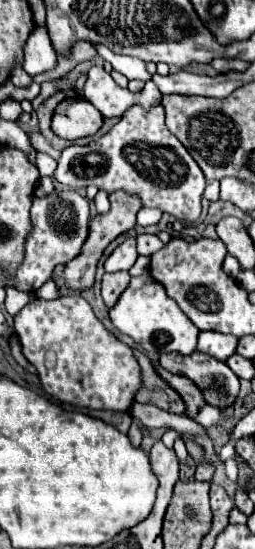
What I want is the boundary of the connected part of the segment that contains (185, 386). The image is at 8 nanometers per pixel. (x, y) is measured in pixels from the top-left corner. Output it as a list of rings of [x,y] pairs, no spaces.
[[[157,367],[157,373],[183,397],[183,401],[187,405],[187,417],[195,419],[195,413],[199,413],[199,409],[203,405],[207,405],[207,401],[203,401],[203,393],[199,393],[199,387],[191,379],[183,377],[183,375],[173,375],[163,367]]]

